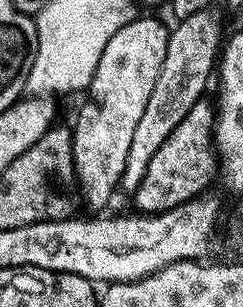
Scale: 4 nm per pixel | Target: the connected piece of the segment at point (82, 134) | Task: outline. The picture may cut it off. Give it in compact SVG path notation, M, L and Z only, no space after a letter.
M135 17L107 41L107 49L99 57L95 77L87 88L89 100L78 109L77 120L71 123L77 186L84 202L86 199L93 207L107 206L109 198L118 194L131 140L163 67L169 32L170 28L157 19Z

